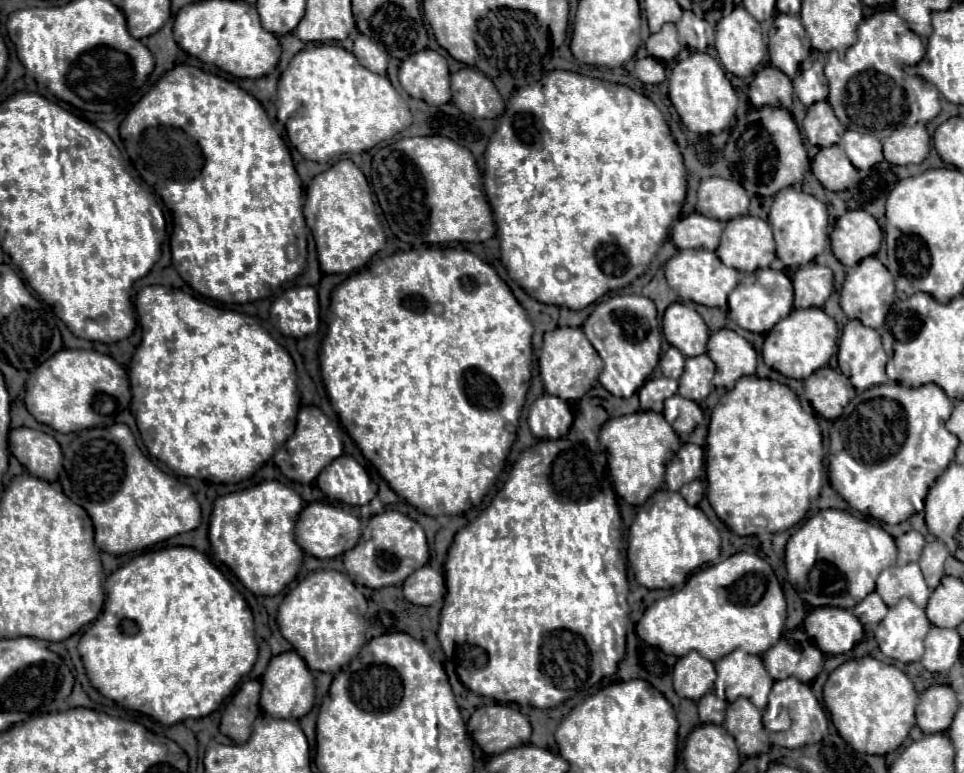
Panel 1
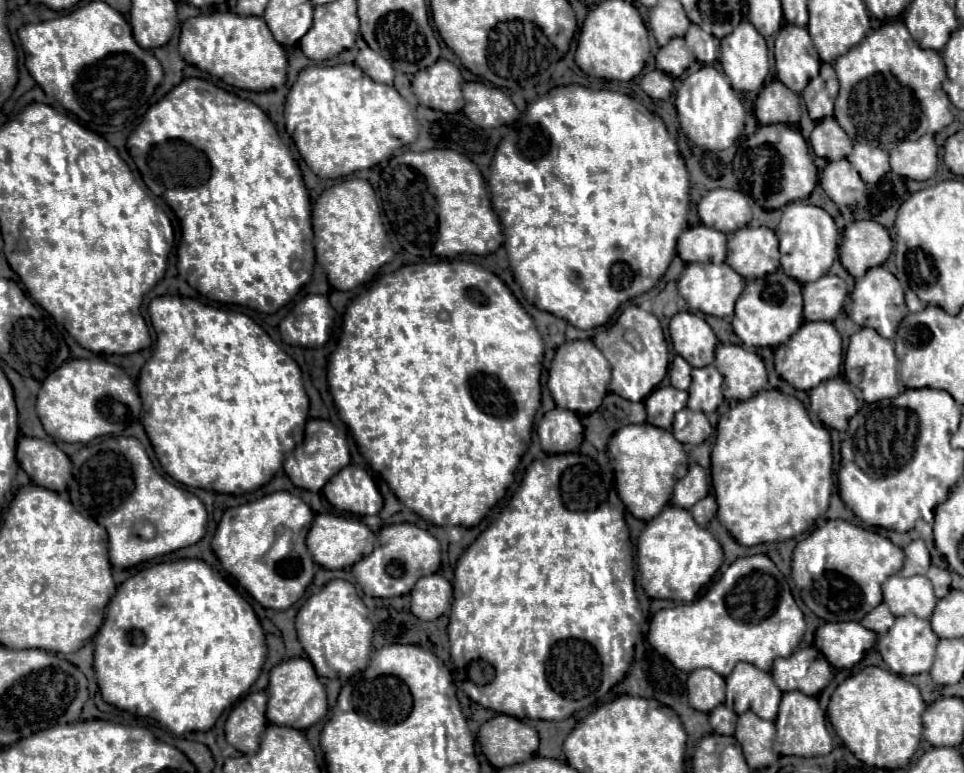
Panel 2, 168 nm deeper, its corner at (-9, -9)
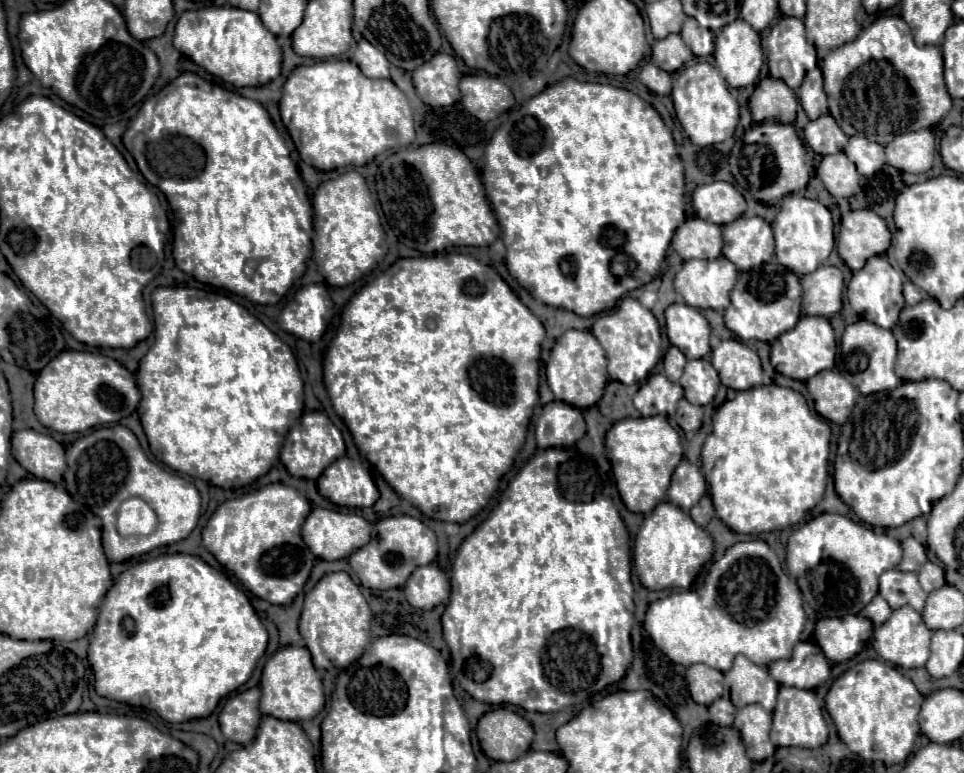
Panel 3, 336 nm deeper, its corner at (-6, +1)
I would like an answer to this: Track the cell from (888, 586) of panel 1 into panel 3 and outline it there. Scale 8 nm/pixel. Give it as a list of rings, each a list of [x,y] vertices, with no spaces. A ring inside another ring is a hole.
[[[886,570],[880,576],[880,596],[890,604],[892,610],[912,606],[916,612],[922,612],[928,594],[924,594],[920,588],[914,572]]]

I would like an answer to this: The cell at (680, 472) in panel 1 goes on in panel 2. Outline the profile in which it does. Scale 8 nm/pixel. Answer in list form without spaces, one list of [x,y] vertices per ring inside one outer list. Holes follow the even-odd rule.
[[[691,464],[689,472],[675,484],[673,490],[673,504],[679,504],[679,508],[691,508],[697,500],[709,494],[707,474],[699,464]]]

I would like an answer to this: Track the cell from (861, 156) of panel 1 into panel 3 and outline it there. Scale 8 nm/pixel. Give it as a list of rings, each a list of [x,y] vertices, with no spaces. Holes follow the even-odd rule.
[[[850,138],[848,146],[844,148],[844,154],[852,158],[862,176],[872,176],[884,166],[884,148],[876,142],[870,142],[868,138]]]

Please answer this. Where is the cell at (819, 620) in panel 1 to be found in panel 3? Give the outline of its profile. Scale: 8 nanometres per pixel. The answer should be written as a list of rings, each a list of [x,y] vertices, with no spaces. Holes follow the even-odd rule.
[[[848,614],[844,618],[822,618],[814,630],[816,644],[834,664],[856,656],[870,636],[872,622],[856,614]]]

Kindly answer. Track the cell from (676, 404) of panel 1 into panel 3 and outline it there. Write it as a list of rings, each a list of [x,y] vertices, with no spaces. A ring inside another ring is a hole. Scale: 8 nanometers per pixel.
[[[686,398],[680,400],[678,412],[676,412],[676,422],[684,432],[696,432],[702,426],[702,408],[696,404],[690,404]]]

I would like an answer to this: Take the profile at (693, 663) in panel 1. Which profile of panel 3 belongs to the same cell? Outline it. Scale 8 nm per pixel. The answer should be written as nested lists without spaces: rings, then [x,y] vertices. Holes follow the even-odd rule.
[[[706,664],[688,666],[686,682],[692,700],[702,706],[710,706],[724,694],[724,674]]]

